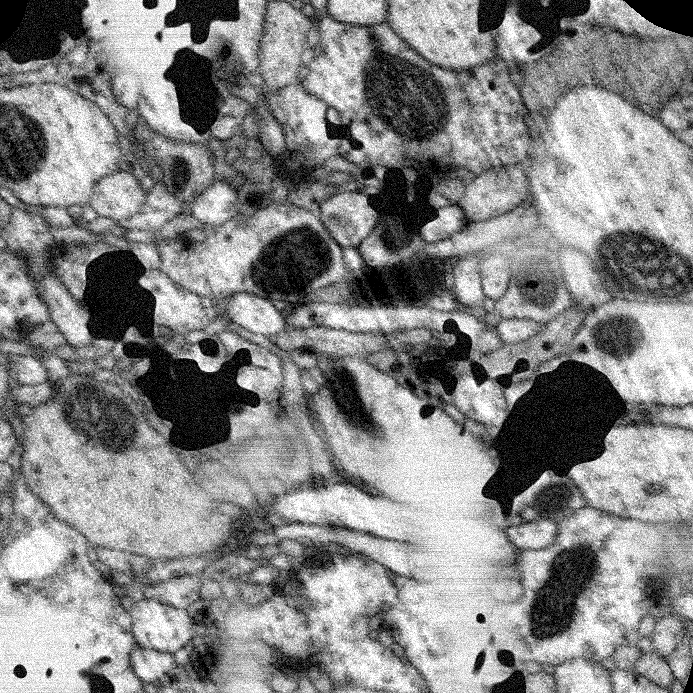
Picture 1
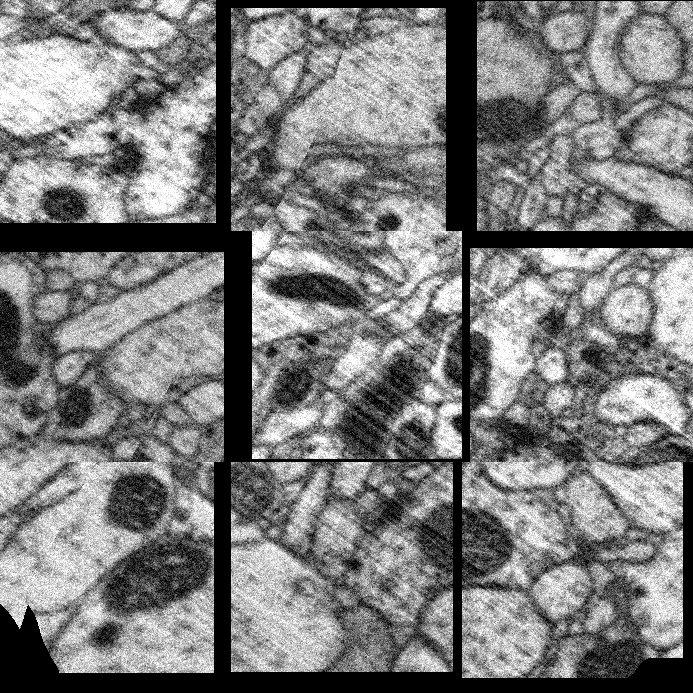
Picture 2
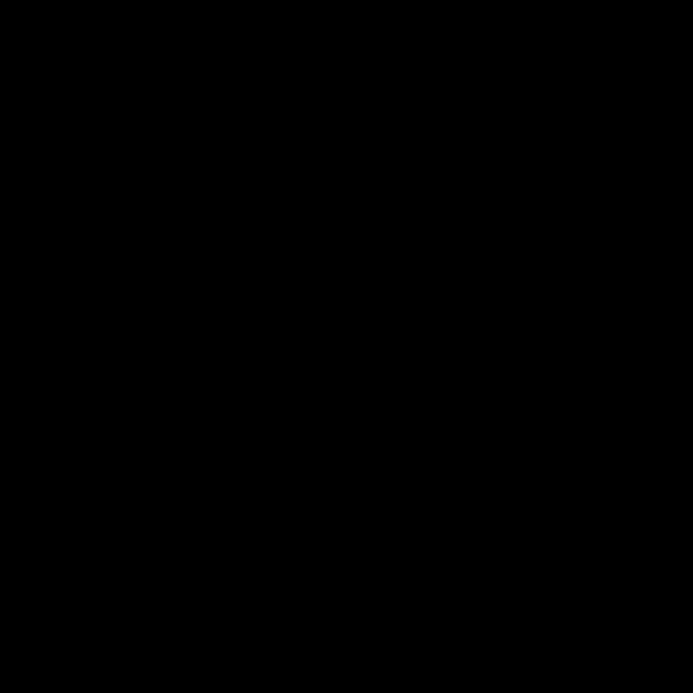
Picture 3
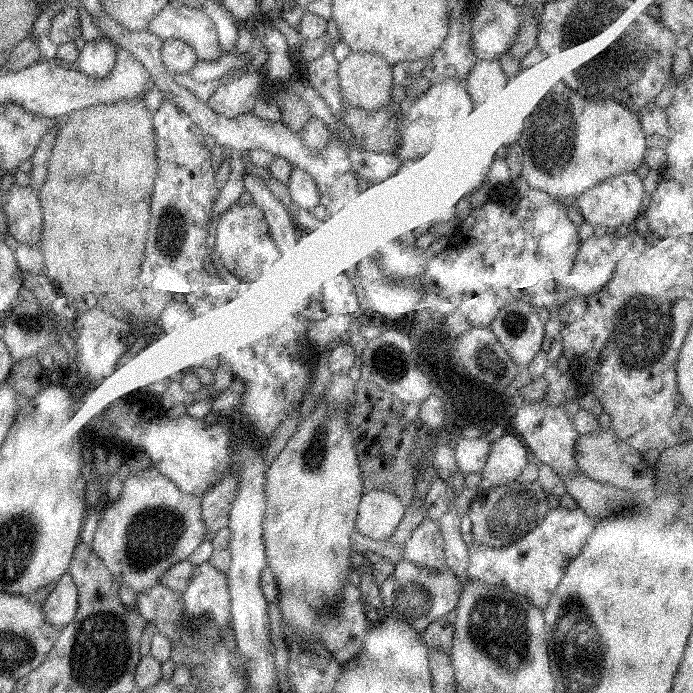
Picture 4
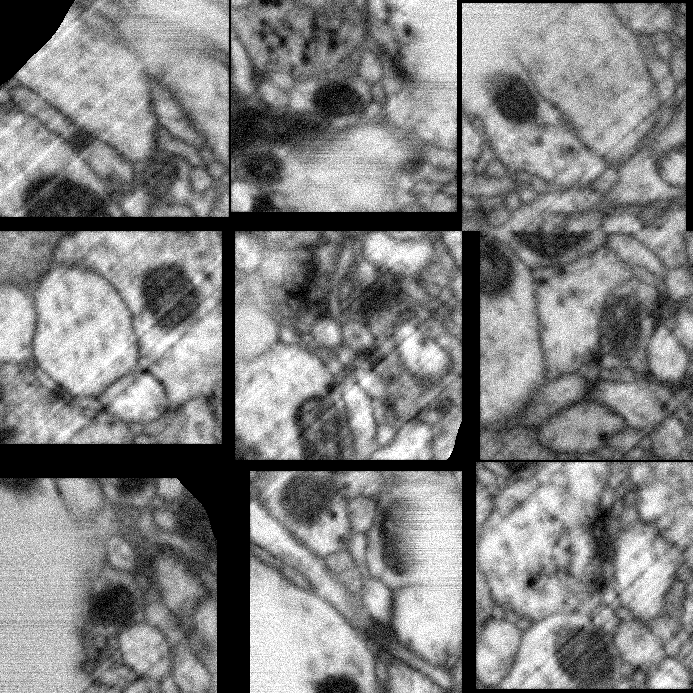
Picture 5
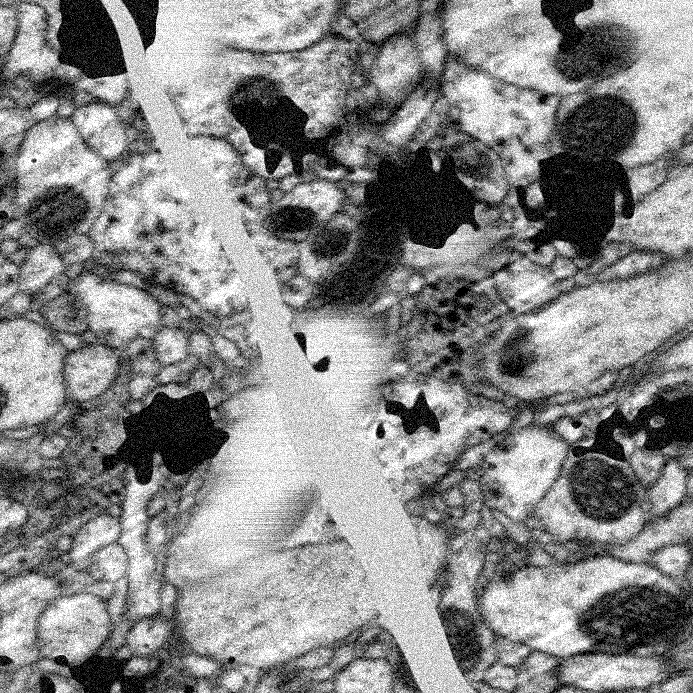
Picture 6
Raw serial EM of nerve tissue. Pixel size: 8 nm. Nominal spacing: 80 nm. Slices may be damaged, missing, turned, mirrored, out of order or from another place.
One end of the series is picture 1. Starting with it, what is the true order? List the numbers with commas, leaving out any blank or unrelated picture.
1, 2, 4, 5, 6

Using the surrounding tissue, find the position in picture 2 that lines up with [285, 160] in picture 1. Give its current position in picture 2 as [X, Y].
[532, 447]

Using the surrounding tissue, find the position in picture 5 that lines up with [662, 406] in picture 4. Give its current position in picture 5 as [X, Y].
[105, 256]

